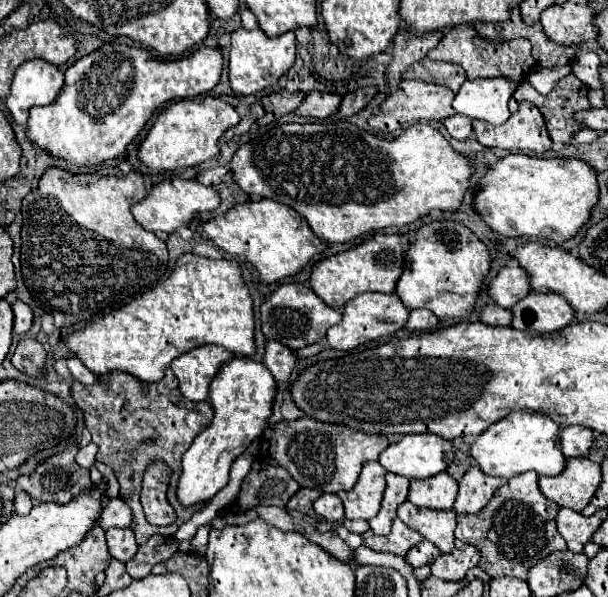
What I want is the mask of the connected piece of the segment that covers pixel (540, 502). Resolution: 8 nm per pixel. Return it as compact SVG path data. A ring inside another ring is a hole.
M521 473L511 477L505 485L501 485L487 507L477 515L459 515L455 537L477 547L481 553L481 569L489 577L511 575L517 579L527 577L527 569L539 563L553 551L563 551L565 541L557 533L555 515L559 505L549 501L537 485L537 473Z

